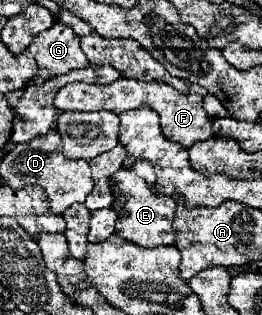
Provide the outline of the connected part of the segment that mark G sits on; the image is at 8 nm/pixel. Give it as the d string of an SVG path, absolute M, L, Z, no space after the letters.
M54 23L48 31L42 31L28 49L38 63L38 77L34 83L90 65L88 57L80 49L80 37L72 27L62 23Z

